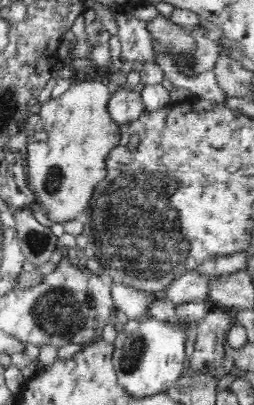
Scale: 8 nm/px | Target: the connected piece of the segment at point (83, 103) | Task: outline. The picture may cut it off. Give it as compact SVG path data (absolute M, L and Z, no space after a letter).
M100 80L74 82L68 90L59 97L50 98L40 107L42 131L46 131L48 141L27 143L26 158L28 161L28 186L35 193L34 205L44 209L52 223L71 222L85 215L88 202L91 200L96 185L104 179L106 166L104 159L113 147L120 141L118 123L106 109L106 103L111 99L111 89L108 83Z

